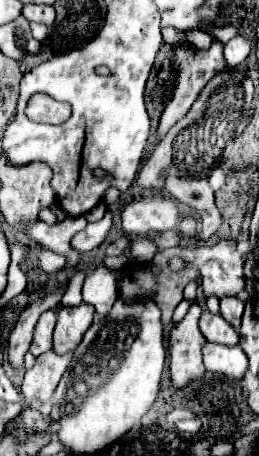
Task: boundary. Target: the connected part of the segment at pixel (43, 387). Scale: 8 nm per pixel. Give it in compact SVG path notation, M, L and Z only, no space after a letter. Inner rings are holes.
M54 351L42 353L32 369L26 369L24 381L22 381L22 395L26 399L34 399L38 403L46 403L54 389L58 387L58 381L62 379L62 373L68 369L70 353L58 357Z

